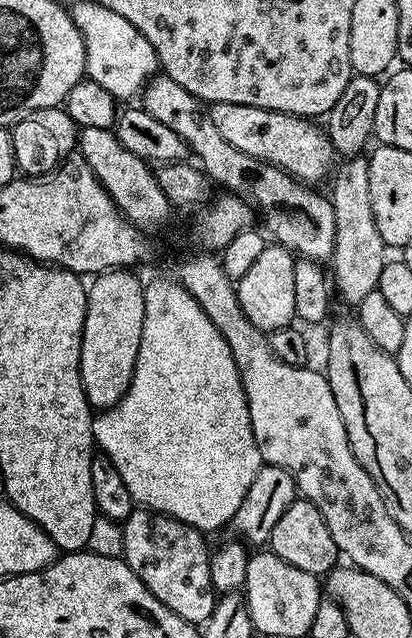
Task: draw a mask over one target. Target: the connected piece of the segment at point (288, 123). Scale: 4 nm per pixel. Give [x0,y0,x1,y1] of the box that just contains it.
[207,102,336,185]

